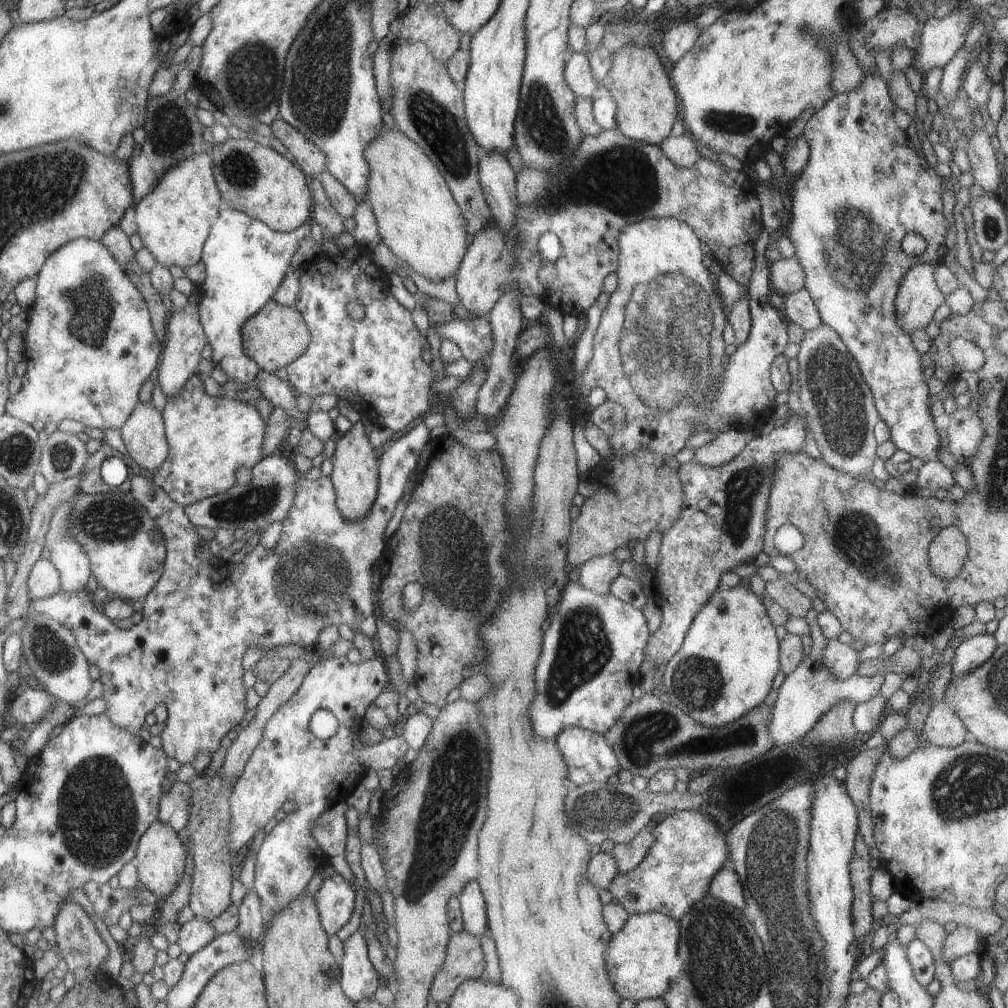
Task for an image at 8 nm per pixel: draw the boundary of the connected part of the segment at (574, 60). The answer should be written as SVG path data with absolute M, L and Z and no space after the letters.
M569 53L565 66L563 66L563 78L576 98L592 99L604 91L603 84L600 85L598 83L600 81L593 78L589 70L589 59L583 53Z

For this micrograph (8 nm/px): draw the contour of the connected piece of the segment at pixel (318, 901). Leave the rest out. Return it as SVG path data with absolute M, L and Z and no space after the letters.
M338 873L323 879L313 896L325 934L335 935L351 918L355 906L355 891Z

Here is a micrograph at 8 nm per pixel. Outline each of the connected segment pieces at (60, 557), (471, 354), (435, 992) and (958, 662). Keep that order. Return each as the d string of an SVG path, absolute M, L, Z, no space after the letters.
M73 500L59 504L51 515L45 547L49 550L49 560L59 572L60 590L63 592L83 592L91 571L87 554L81 544L69 534L69 514Z
M485 317L466 318L449 320L445 324L435 323L435 332L441 340L453 340L456 346L459 347L460 353L463 358L466 358L475 364L475 362L485 361L491 354L491 348L493 348L493 340L491 337L491 328Z
M465 930L450 932L445 960L433 976L429 995L436 1003L445 1002L463 980L479 979L485 966L480 939Z
M983 633L979 636L964 638L955 648L951 658L951 681L957 676L963 676L977 666L981 666L997 648L993 635Z

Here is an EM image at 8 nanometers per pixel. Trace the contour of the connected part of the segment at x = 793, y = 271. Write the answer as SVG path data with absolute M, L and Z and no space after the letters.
M795 255L791 258L780 257L769 265L770 288L782 297L803 287L803 276L803 268Z

